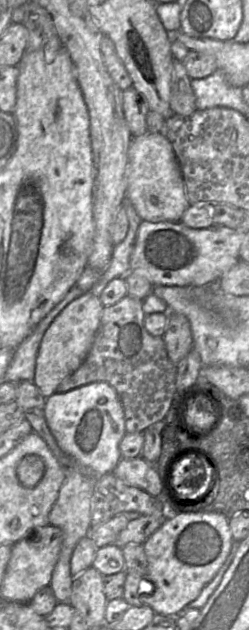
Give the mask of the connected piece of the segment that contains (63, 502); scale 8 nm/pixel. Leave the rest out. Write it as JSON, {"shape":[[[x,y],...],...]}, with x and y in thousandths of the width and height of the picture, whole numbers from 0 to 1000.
{"shape":[[[394,605],[201,627],[185,632],[181,663],[237,710],[297,732],[277,744],[261,744],[261,762],[193,819],[197,832],[241,838],[253,846],[197,929],[229,956],[277,956],[293,924],[281,887],[313,859],[353,849],[365,838],[365,798],[386,760],[454,749],[490,727],[478,703],[506,689],[502,662],[462,617],[430,606]]]}

